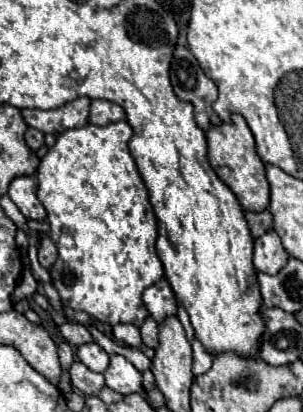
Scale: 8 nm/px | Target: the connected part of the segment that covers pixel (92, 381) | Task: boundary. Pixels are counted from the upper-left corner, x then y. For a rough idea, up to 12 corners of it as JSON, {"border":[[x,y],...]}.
{"border":[[71,363],[71,383],[85,395],[103,389],[103,375]]}

